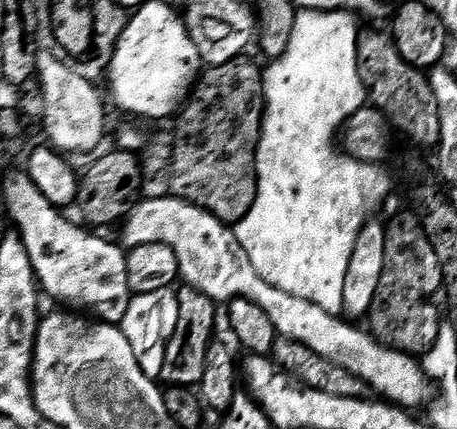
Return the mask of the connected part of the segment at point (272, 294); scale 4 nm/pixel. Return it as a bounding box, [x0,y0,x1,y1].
[134,196,433,408]

